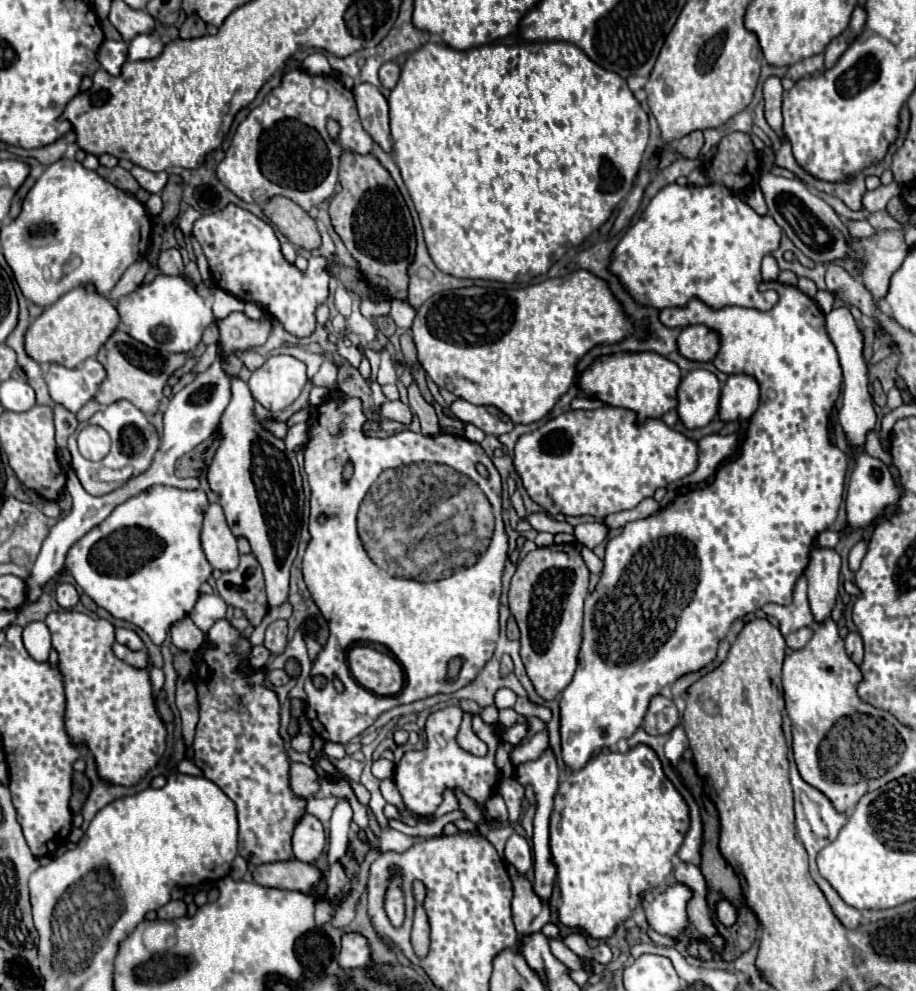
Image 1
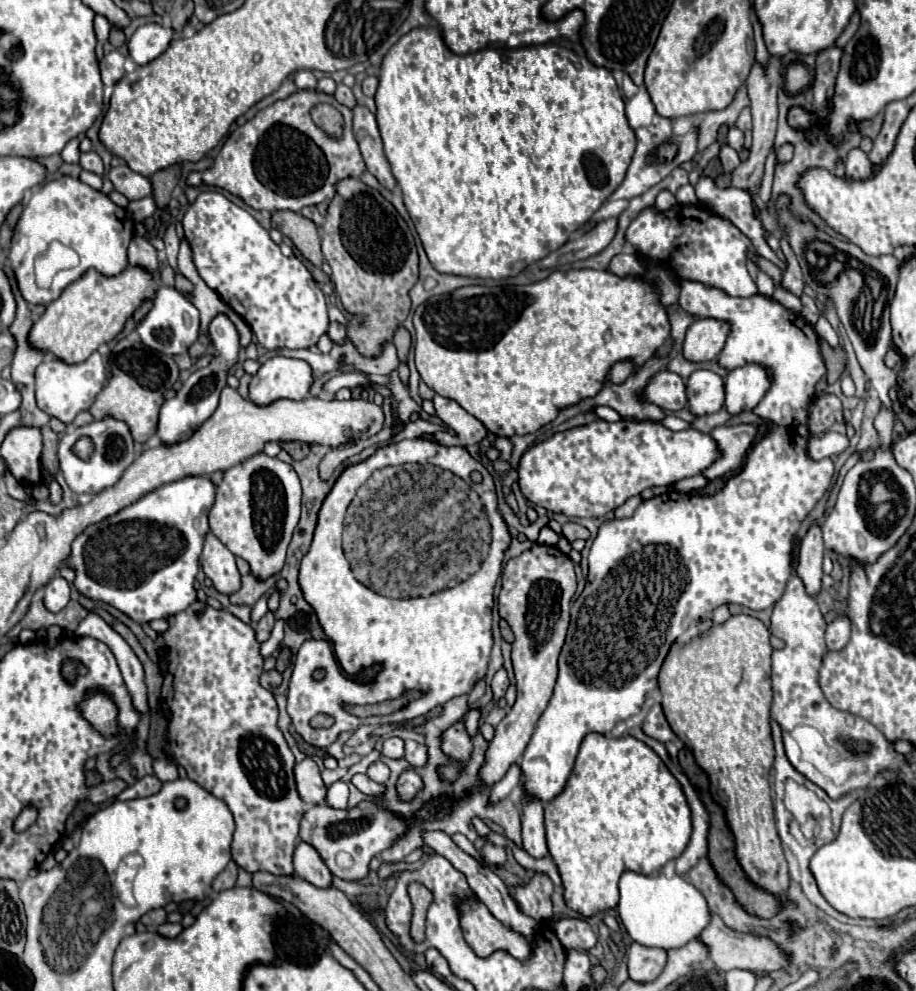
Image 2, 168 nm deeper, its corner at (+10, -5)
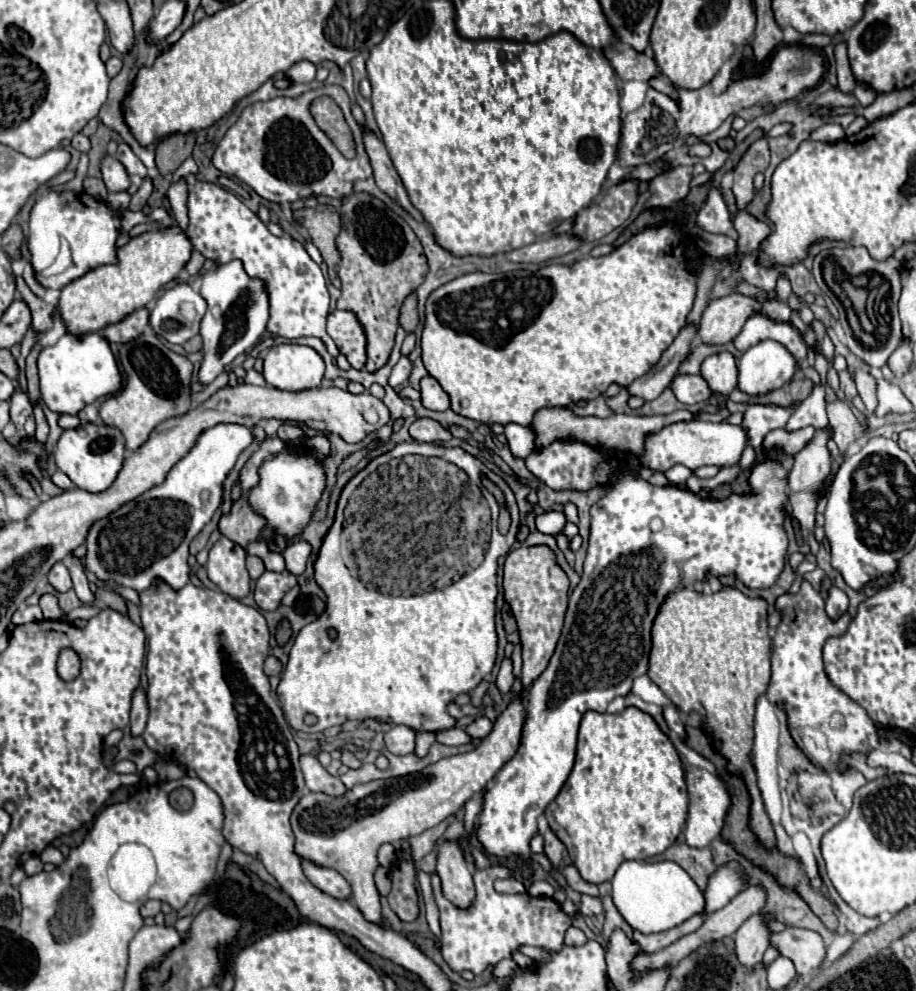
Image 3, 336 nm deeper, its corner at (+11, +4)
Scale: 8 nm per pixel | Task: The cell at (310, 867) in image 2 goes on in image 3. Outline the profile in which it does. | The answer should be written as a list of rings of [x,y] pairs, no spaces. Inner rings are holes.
[[[302,860],[302,868],[304,868],[304,874],[306,878],[316,886],[320,888],[322,892],[330,894],[332,898],[338,898],[338,900],[350,900],[352,896],[352,888],[350,884],[332,868],[320,868],[308,860]]]

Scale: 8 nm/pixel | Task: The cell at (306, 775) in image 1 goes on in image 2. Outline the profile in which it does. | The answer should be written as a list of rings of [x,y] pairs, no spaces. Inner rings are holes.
[[[305,759],[295,765],[295,785],[297,793],[305,803],[323,803],[327,795],[327,787],[321,781],[319,769],[313,759]]]

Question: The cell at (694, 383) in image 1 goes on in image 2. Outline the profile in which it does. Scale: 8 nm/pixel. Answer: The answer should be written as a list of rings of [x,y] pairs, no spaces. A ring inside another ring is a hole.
[[[699,369],[691,373],[691,377],[685,381],[687,387],[687,409],[695,417],[711,415],[723,407],[723,379],[715,375],[713,371]]]

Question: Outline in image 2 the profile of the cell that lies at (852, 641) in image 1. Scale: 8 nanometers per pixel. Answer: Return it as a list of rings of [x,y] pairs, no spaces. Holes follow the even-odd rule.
[[[839,617],[835,619],[829,627],[827,627],[827,633],[825,633],[825,641],[827,641],[827,647],[831,651],[841,651],[847,643],[849,643],[849,619],[847,617]]]

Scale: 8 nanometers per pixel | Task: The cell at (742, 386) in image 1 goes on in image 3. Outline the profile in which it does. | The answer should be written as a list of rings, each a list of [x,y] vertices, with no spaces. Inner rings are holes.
[[[762,340],[738,360],[738,388],[750,396],[782,388],[798,372],[798,362],[776,340]]]

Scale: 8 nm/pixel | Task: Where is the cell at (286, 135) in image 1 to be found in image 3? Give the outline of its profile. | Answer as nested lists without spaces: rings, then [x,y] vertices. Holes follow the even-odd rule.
[[[322,86],[318,90],[302,94],[300,98],[282,96],[246,106],[236,124],[232,124],[220,140],[212,162],[222,174],[240,178],[262,198],[278,204],[296,202],[310,196],[346,198],[348,194],[352,194],[356,180],[372,176],[370,158],[362,144],[362,130],[350,112],[350,100],[342,86]],[[323,95],[331,96],[342,110],[348,126],[352,128],[356,140],[356,156],[352,160],[344,158],[338,152],[338,148],[316,126],[310,114],[310,102]]]

